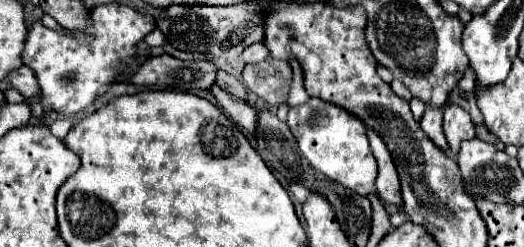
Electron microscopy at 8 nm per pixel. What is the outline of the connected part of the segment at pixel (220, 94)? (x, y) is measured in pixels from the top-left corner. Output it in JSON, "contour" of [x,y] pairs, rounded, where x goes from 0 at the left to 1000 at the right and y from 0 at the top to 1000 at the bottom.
{"contour":[[[406,344],[403,360],[403,385],[414,401],[414,417],[422,425],[422,441],[429,449],[429,466],[456,514],[471,522],[475,538],[487,530],[487,490],[490,490],[490,466],[483,457],[483,433],[475,433],[475,417],[429,377],[426,360],[418,360],[418,344]]]}

